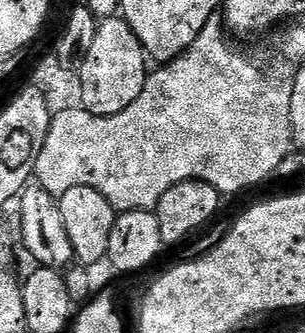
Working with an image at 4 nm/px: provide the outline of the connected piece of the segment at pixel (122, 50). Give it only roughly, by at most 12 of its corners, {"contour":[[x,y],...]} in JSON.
{"contour":[[120,17],[102,19],[80,60],[83,108],[123,113],[147,56]]}

